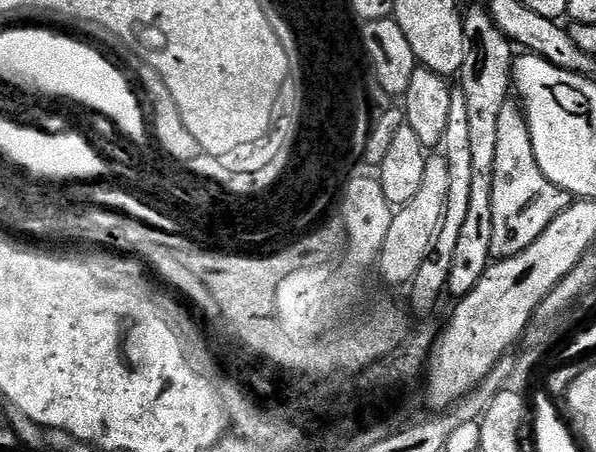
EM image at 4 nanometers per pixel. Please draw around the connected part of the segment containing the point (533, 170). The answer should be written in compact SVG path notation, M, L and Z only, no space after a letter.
M507 102L503 110L499 110L499 134L495 138L495 166L491 182L491 257L494 261L506 260L509 256L517 256L525 252L547 230L547 226L571 203L571 196L558 184L552 184L539 170L535 162L529 124L525 121L525 113L516 103Z

